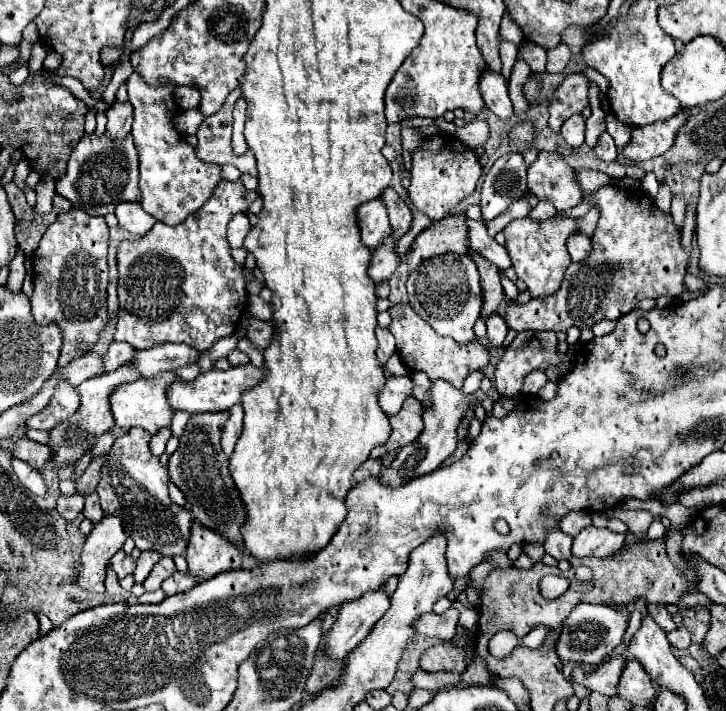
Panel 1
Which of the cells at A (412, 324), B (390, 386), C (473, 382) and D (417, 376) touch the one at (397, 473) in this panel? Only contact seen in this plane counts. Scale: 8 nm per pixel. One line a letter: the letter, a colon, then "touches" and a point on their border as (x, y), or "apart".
A: touches (447, 381)
B: apart
C: touches (465, 391)
D: touches (427, 393)

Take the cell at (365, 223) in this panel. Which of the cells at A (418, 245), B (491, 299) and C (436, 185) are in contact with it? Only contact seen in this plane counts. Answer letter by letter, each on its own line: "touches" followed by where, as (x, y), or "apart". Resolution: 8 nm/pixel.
A: apart
B: apart
C: apart

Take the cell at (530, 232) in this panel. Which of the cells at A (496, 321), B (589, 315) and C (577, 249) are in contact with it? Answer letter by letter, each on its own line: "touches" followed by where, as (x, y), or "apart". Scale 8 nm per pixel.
A: apart
B: touches (558, 288)
C: touches (566, 245)

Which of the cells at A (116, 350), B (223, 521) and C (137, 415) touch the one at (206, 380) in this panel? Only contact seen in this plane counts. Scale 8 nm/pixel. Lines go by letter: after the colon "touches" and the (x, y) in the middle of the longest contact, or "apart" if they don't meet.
A: apart
B: touches (209, 411)
C: touches (167, 395)

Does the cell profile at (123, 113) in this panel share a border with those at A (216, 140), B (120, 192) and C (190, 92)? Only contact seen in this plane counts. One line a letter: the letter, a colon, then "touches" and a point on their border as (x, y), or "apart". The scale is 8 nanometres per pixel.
A: apart
B: touches (116, 137)
C: apart

